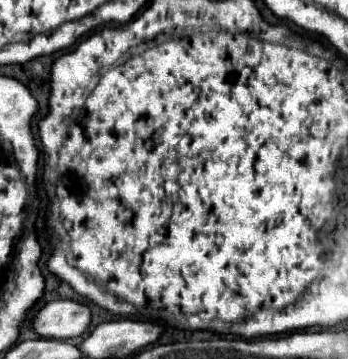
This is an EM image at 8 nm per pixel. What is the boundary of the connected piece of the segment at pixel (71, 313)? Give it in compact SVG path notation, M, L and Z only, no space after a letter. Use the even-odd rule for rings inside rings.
M57 299L45 303L33 317L31 329L49 339L69 339L79 337L89 327L91 313L89 307L69 301L69 299Z

